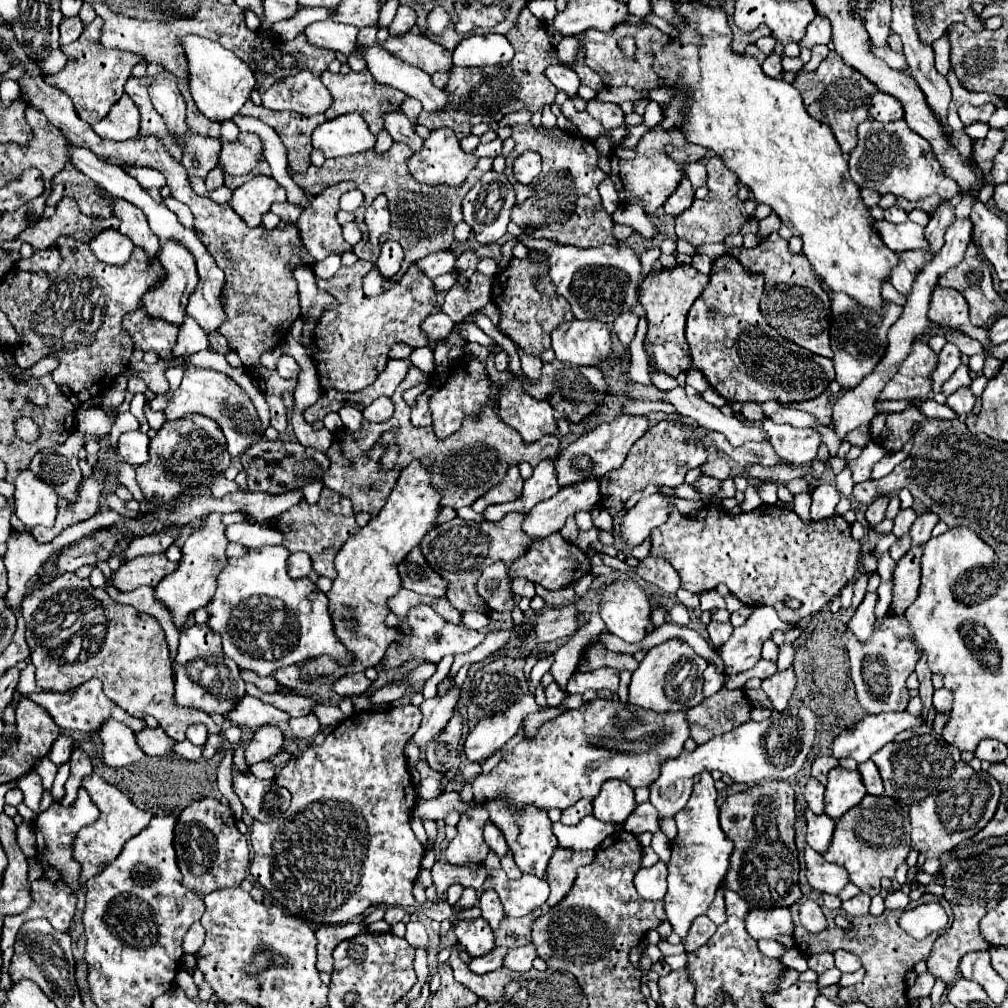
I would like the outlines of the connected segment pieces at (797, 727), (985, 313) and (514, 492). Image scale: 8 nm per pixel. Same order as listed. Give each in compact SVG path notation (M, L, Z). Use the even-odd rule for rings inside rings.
M809 708L785 710L785 714L773 710L767 720L761 720L761 722L749 720L747 724L741 724L739 728L725 732L721 736L715 736L709 742L697 746L693 752L683 750L677 758L665 760L661 764L659 778L655 780L655 784L649 786L649 792L651 792L649 802L659 810L659 816L663 818L675 816L675 812L679 812L691 796L693 778L701 774L703 770L709 770L709 772L719 770L721 774L731 776L733 782L739 782L739 784L787 780L803 768L803 762L813 746L817 724L819 724L819 716L811 712ZM769 726L771 726L771 738L769 738Z
M969 244L969 250L965 252L965 258L957 264L957 268L951 268L943 276L939 276L937 284L955 288L965 296L969 304L971 324L979 328L991 324L1005 304L993 288L989 264L979 258L979 252L973 244Z
M513 464L507 470L507 476L495 488L491 488L487 494L483 494L479 500L475 500L475 504L471 504L471 508L475 512L483 512L491 504L517 500L521 496L521 490L523 490L523 478L519 474L519 468Z

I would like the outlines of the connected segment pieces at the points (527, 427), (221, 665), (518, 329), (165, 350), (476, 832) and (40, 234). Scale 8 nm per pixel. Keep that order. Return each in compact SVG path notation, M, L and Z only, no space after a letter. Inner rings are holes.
M493 362L487 366L487 370L489 370L489 376L491 376L493 384L501 388L501 392L499 392L499 416L501 416L501 420L505 424L509 424L511 428L515 428L521 434L523 442L531 444L531 442L537 442L539 438L543 438L547 434L555 434L557 422L555 422L553 408L551 408L549 402L535 400L529 394L525 394L521 384L519 384L519 380L511 372L497 372Z
M207 624L187 626L181 632L179 652L177 652L177 658L175 658L175 702L181 704L181 706L191 706L191 708L203 710L207 714L211 714L211 712L227 714L243 694L245 694L245 682L239 678L239 668L223 656L219 634L211 632L211 628Z
M513 258L509 262L509 266L499 272L493 280L493 302L497 304L499 312L501 312L501 328L519 344L521 350L525 350L527 354L535 354L539 356L543 350L551 348L551 332L553 328L557 328L561 322L569 322L573 318L573 312L567 304L567 300L563 296L541 296L541 292L537 292L533 276L535 274L543 274L545 272L545 264L531 264L527 258L519 260Z
M143 306L123 318L123 328L137 342L137 350L153 350L161 360L167 360L171 356L171 348L175 346L177 338L177 328L165 320L147 316Z
M471 806L469 812L461 814L457 824L457 836L447 848L447 860L451 864L463 862L483 862L489 848L483 840L483 826L489 820L489 812L483 806Z
M65 196L59 202L55 214L30 224L19 238L15 238L11 242L3 242L1 246L5 250L19 250L21 244L27 243L35 250L45 250L55 246L57 239L61 236L71 236L79 242L89 244L95 238L95 234L99 234L101 230L117 228L117 226L119 226L117 216L111 216L107 220L85 216L85 214L81 214L77 202L69 196Z

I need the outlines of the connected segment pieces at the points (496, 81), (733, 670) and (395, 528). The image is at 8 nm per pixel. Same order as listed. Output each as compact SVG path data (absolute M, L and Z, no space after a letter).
M525 6L519 12L515 26L507 32L507 40L515 48L515 56L511 62L497 64L497 66L483 66L483 68L451 68L449 82L443 88L451 96L451 108L443 108L443 112L435 112L435 114L421 112L417 118L417 124L429 130L449 126L457 132L461 128L469 128L479 122L485 122L485 124L499 122L505 114L513 110L525 108L529 112L537 112L537 110L543 110L545 104L551 104L557 94L557 88L545 78L543 70L559 62L557 62L555 48L547 40L545 24L539 22Z
M757 606L755 614L739 628L733 630L727 644L719 646L717 656L725 664L725 674L739 674L753 668L761 660L763 640L771 636L773 630L791 630L791 624L785 624L775 608Z
M417 460L411 462L401 472L377 518L371 518L367 526L351 536L335 556L333 564L337 570L337 578L327 592L329 614L341 644L345 644L345 648L353 654L353 662L349 666L339 666L329 656L305 660L303 664L299 664L299 674L303 674L305 682L315 678L327 678L333 682L335 678L341 678L345 674L375 668L383 658L387 644L399 638L397 630L385 626L385 616L389 614L387 600L401 590L397 564L407 556L411 548L419 546L419 542L431 528L435 528L435 518L441 510L441 492L431 488L429 482L431 474L427 472L427 468L423 468Z

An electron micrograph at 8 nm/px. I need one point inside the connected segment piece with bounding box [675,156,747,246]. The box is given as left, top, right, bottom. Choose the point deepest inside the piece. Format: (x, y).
(710, 220)

